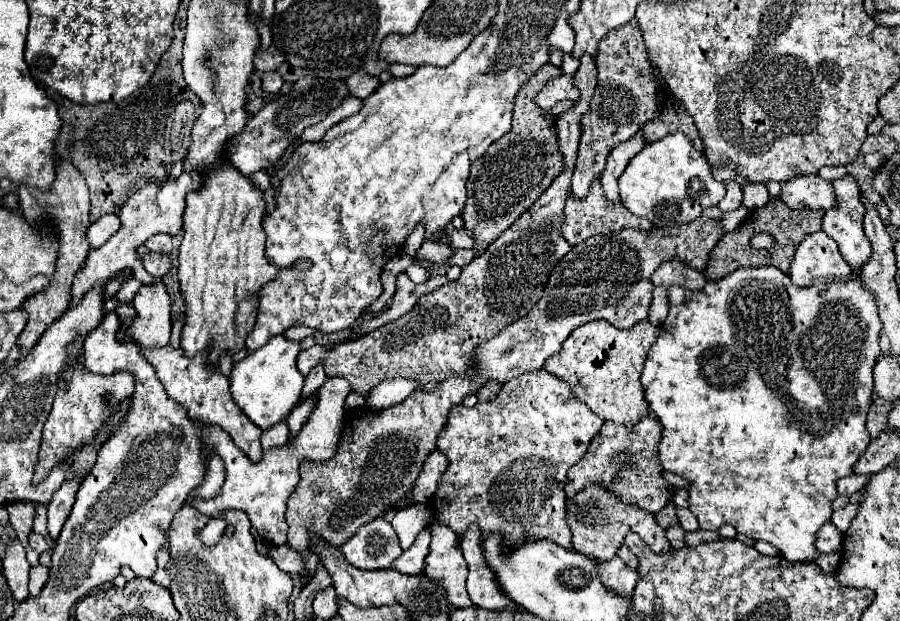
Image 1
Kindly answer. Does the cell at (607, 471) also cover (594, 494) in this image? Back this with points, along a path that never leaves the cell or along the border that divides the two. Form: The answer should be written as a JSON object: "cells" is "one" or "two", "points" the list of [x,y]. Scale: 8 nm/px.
{"cells":"two","points":[[567,497],[573,498],[584,486],[598,483],[602,484],[606,490],[626,500],[626,502],[654,514]]}

